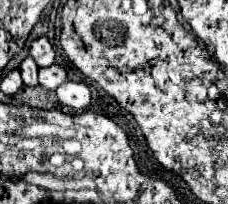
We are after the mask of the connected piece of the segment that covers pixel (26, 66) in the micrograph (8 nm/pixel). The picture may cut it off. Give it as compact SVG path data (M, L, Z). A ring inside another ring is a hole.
M30 56L20 64L20 74L22 74L22 80L24 80L26 86L38 84L38 66Z

